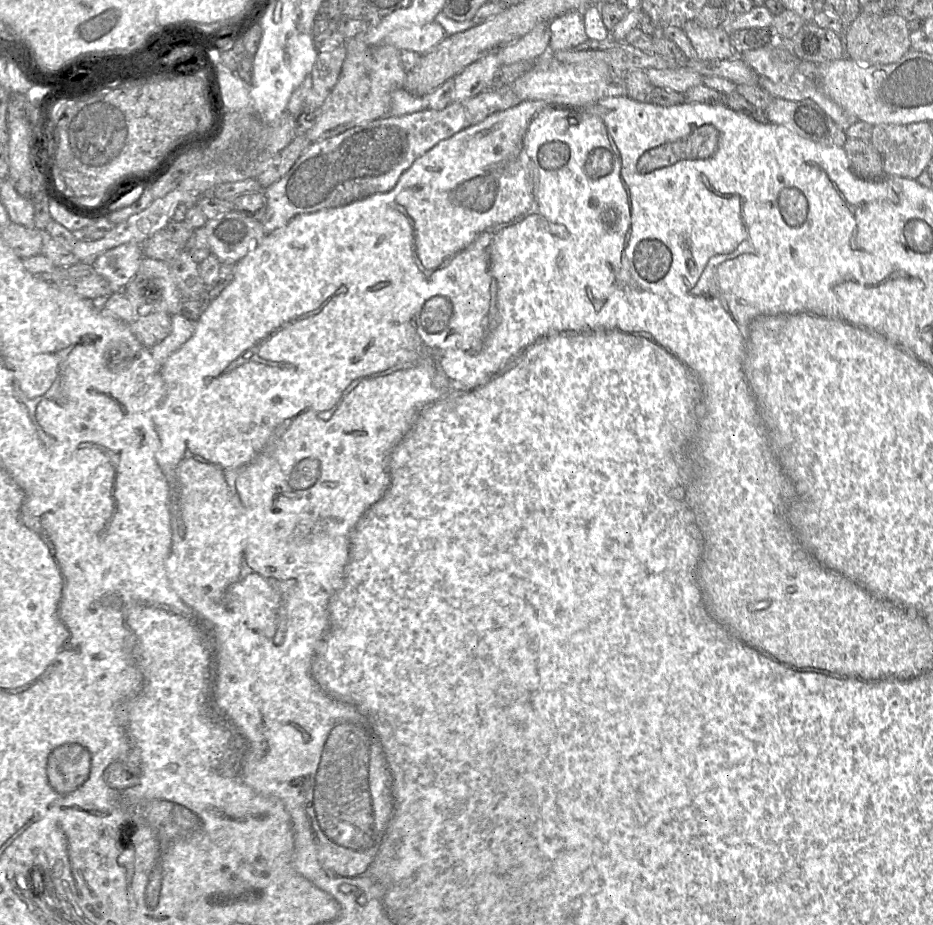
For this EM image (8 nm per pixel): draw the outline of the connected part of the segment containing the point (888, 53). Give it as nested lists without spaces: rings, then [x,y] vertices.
[[[898,14],[859,15],[842,33],[844,56],[863,65],[886,65],[898,61],[909,49],[909,29],[906,20]]]

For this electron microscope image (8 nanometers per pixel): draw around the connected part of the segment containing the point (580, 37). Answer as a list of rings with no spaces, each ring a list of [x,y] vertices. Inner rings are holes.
[[[568,11],[556,16],[550,24],[548,52],[573,50],[589,41],[581,11]]]

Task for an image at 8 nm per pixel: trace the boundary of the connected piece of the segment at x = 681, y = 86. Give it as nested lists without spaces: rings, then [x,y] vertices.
[[[688,67],[666,69],[649,68],[645,70],[654,87],[672,90],[684,94],[690,88],[703,84],[703,76]]]

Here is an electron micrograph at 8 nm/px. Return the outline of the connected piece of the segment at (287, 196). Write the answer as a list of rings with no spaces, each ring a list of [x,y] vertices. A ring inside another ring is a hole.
[[[511,84],[497,85],[470,99],[452,102],[442,110],[426,109],[403,116],[386,115],[334,137],[313,142],[282,178],[262,189],[267,198],[267,208],[261,223],[266,233],[271,233],[300,215],[387,192],[417,158],[440,141],[521,102]]]

